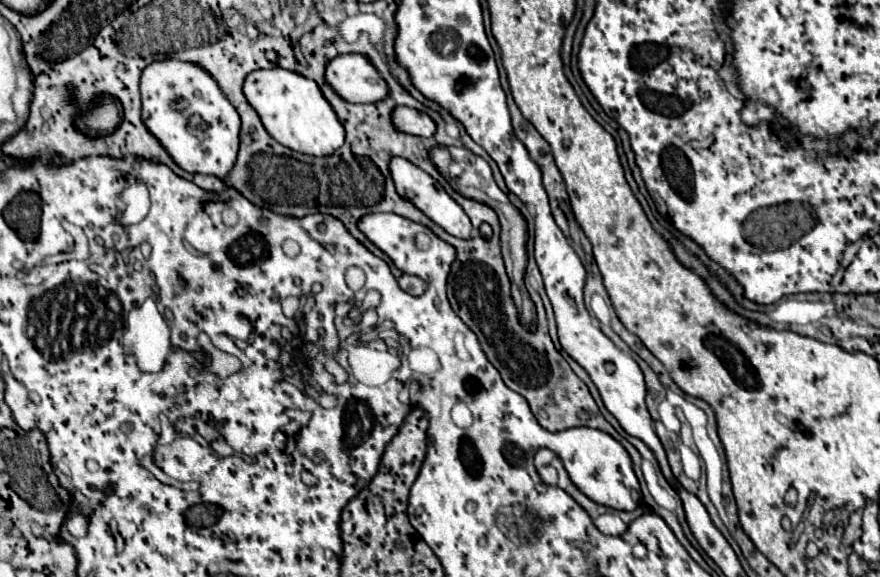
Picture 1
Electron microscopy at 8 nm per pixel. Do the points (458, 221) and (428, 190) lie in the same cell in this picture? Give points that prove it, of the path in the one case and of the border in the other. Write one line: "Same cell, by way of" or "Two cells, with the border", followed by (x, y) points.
Same cell, by way of (440, 209)

